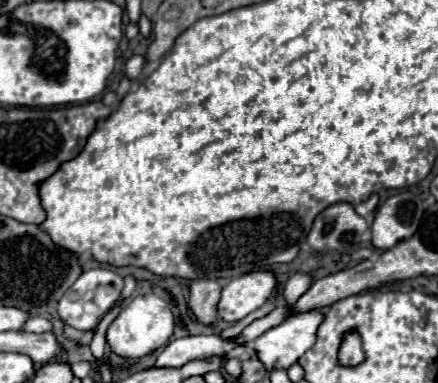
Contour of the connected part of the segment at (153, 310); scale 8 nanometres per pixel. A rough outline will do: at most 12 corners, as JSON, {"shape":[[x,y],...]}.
{"shape":[[156,294],[136,296],[106,340],[122,358],[168,344],[172,308]]}

